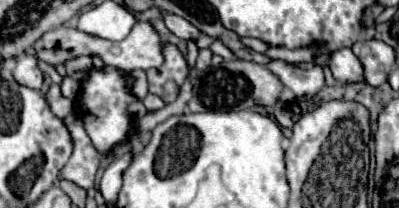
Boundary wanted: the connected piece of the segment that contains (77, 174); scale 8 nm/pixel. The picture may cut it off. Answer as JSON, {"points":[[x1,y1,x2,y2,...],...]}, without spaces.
{"points":[[68,114,64,118,64,124,74,140,74,152,68,164,60,170,58,180,70,180,80,188,90,188,94,184,94,176,100,166,100,152,94,148,76,114]]}

